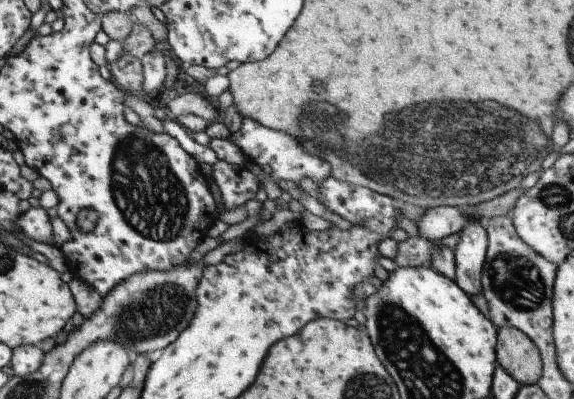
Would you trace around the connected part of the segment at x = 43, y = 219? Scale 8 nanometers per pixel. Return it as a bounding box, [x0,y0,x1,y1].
[17,206,54,245]

